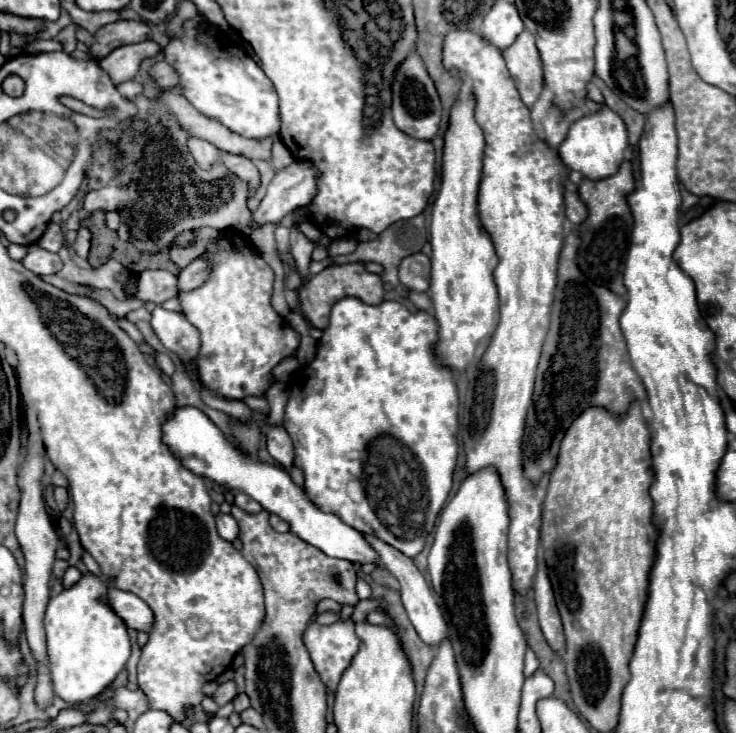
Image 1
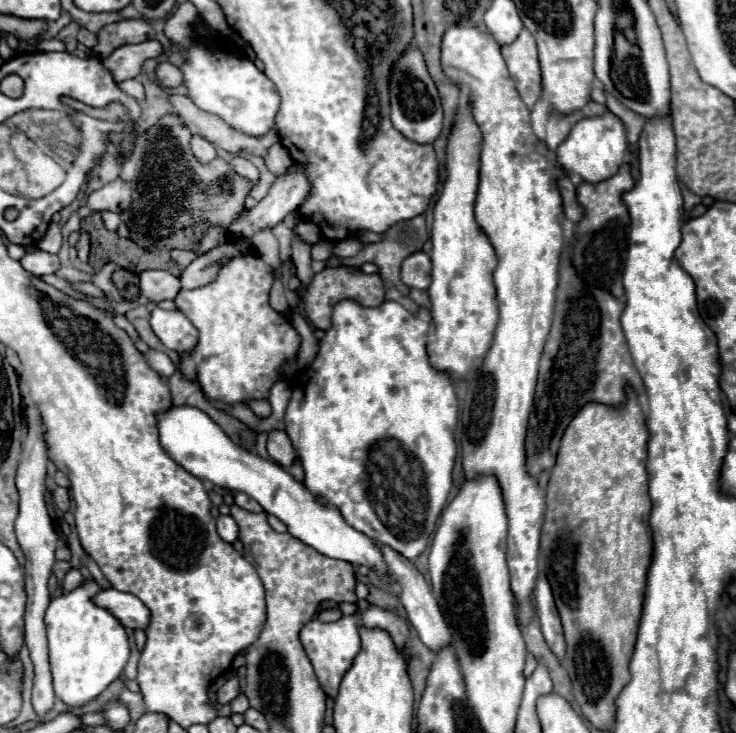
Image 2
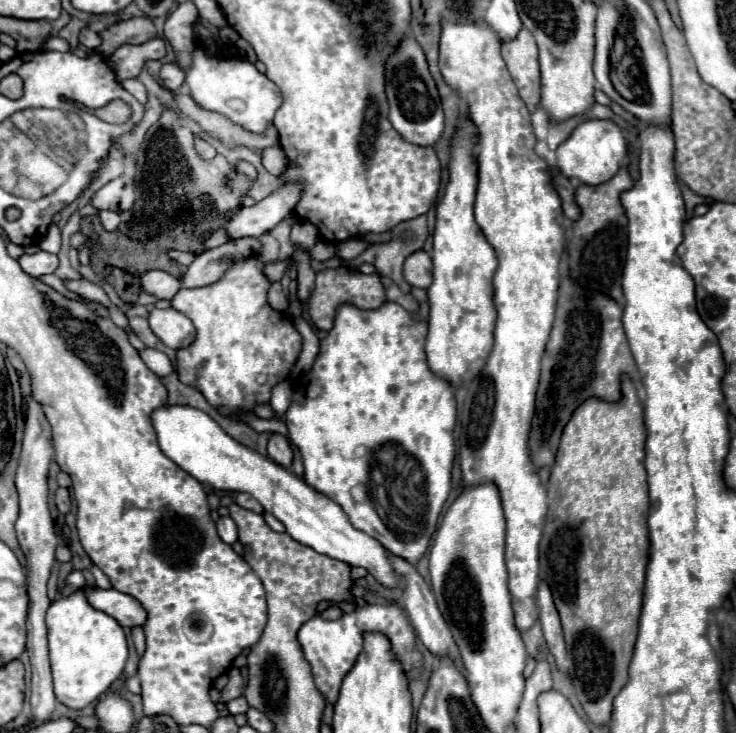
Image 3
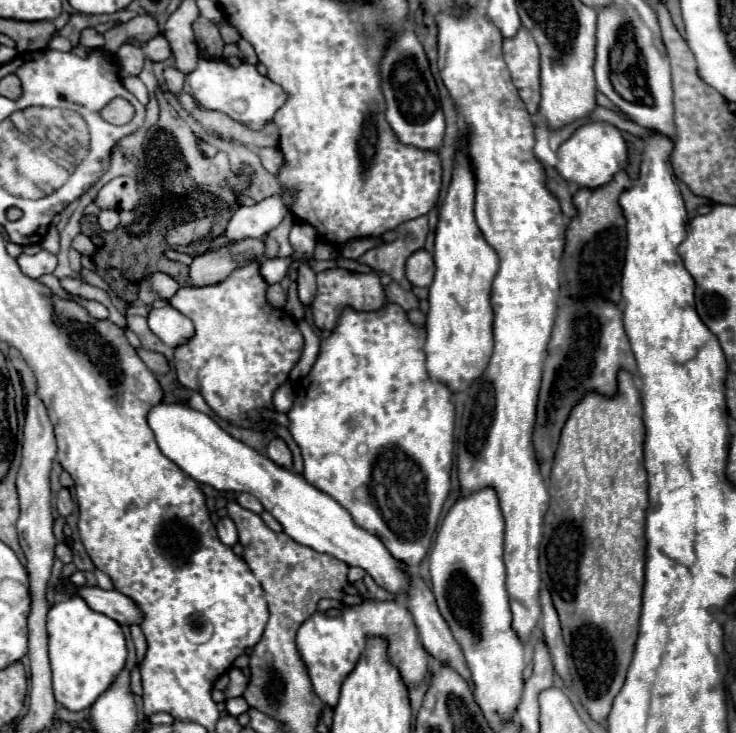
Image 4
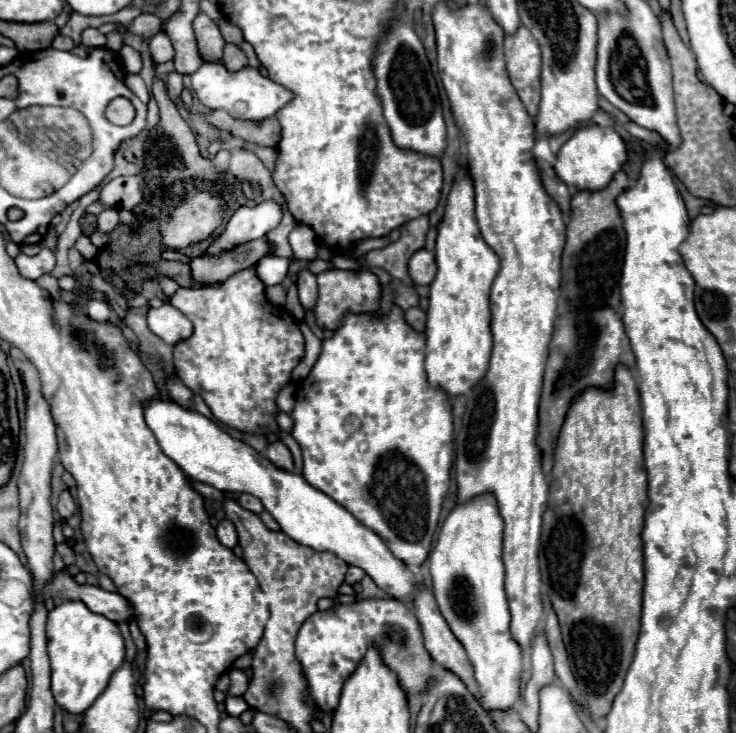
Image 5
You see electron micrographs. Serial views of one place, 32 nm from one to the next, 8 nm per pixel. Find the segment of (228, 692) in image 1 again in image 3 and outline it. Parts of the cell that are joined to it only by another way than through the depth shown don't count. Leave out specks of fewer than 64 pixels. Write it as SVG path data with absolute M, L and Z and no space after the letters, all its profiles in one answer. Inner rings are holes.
M232 668L232 670L228 672L228 676L230 676L230 680L228 680L228 684L224 686L224 690L222 690L222 700L224 700L224 702L228 702L228 700L232 700L232 698L238 698L238 696L242 696L242 692L244 692L244 678L242 678L240 670L238 670L238 668Z

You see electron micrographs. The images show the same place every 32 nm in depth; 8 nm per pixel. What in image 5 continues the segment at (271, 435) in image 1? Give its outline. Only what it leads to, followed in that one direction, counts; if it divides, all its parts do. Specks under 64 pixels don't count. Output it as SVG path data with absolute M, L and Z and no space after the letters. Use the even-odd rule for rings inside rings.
M276 440L276 442L272 442L272 444L268 446L266 458L268 458L276 468L282 468L282 470L286 470L286 472L292 472L292 470L294 470L292 454L290 454L290 450L288 450L280 440Z

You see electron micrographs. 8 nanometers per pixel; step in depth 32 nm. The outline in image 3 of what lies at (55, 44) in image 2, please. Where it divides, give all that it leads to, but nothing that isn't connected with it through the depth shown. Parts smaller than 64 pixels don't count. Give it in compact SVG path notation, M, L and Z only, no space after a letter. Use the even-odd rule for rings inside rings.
M60 36L48 38L46 44L44 44L44 48L46 48L46 50L58 50L58 52L68 52L68 50L70 50L68 42L66 42L64 38L60 38Z

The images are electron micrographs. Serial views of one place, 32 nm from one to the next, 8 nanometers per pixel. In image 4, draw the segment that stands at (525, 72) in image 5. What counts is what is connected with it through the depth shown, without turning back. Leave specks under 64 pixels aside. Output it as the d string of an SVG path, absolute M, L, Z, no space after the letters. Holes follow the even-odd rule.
M520 28L512 40L504 40L504 60L526 110L538 112L540 104L540 50L528 28Z

